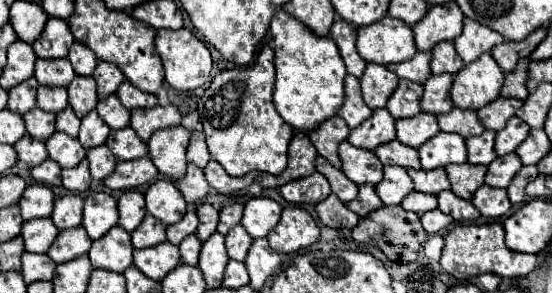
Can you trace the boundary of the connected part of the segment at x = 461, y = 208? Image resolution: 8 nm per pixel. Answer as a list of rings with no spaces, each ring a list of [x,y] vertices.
[[[451,190],[439,194],[439,210],[453,216],[455,222],[469,222],[479,218],[479,210],[469,200],[455,196]]]

